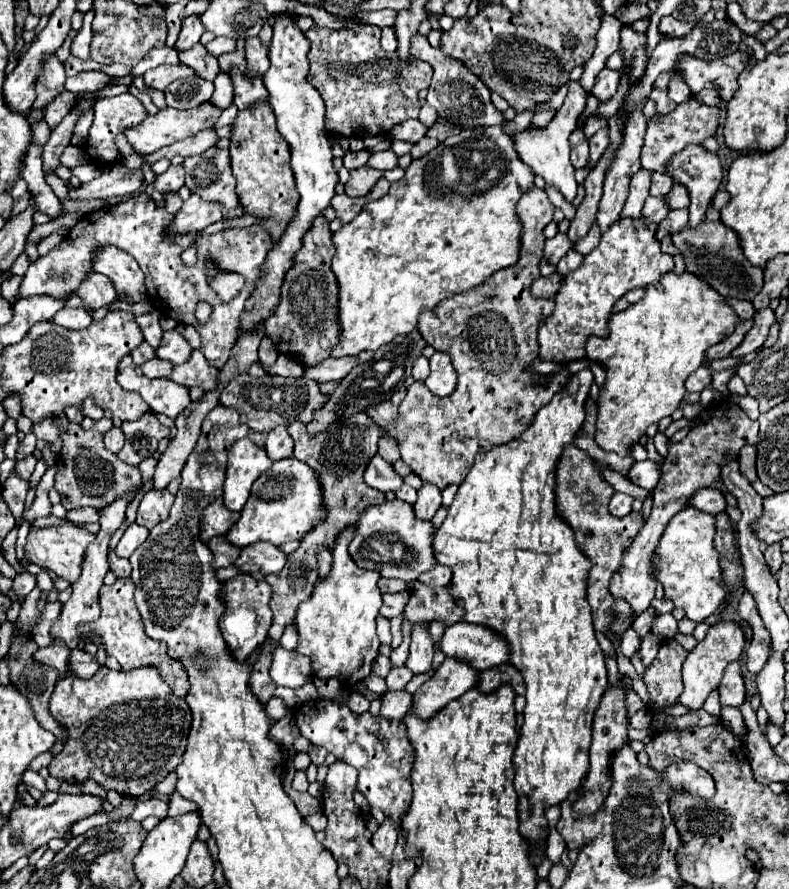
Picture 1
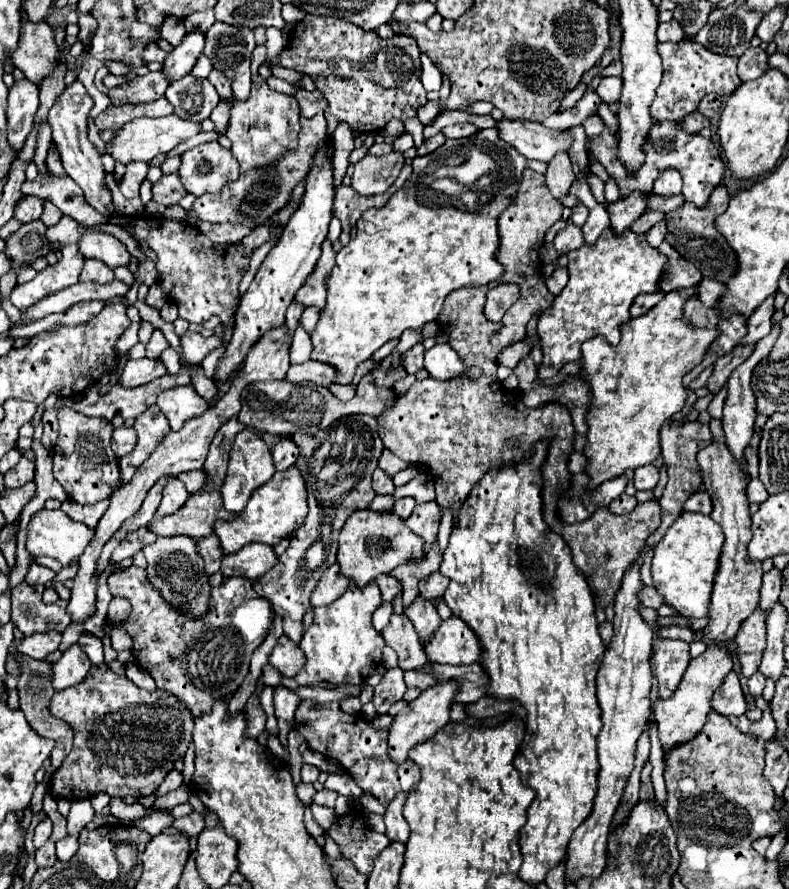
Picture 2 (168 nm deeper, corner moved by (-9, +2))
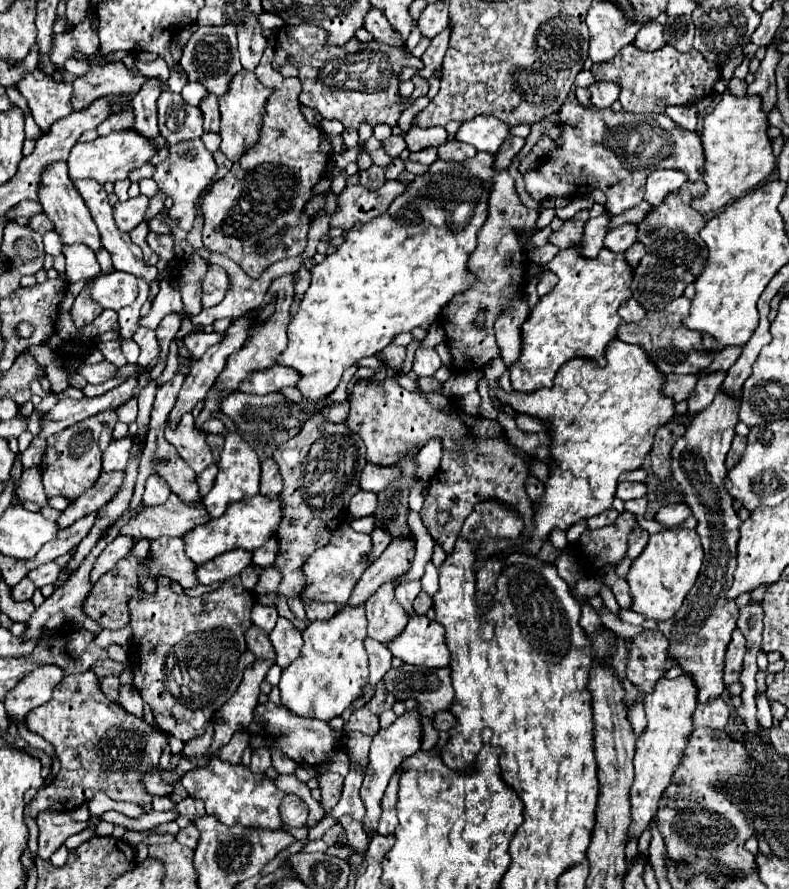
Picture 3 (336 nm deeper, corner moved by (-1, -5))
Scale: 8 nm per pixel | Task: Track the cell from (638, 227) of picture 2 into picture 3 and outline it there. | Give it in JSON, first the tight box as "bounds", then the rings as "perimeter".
{"bounds":[604,223,636,253],"perimeter":[[[630,223],[630,225],[616,227],[614,231],[608,231],[608,235],[604,239],[604,247],[618,251],[618,253],[624,253],[634,241],[636,241],[636,225]]]}

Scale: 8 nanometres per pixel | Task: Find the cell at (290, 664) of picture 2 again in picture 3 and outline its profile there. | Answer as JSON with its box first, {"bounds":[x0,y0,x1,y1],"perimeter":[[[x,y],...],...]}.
{"bounds":[246,625,276,663],"perimeter":[[[252,625],[252,627],[246,631],[246,643],[248,643],[248,649],[250,649],[258,659],[270,659],[272,663],[276,661],[274,645],[270,643],[268,635],[266,635],[264,631],[260,631],[256,625]]]}

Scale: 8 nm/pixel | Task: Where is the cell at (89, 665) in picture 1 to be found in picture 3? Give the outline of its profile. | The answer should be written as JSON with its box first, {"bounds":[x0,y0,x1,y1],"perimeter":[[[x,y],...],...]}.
{"bounds":[4,665,66,721],"perimeter":[[[42,665],[26,675],[4,699],[10,721],[22,721],[26,713],[48,703],[54,687],[58,687],[60,679],[64,677],[66,673],[62,673],[62,667],[58,665]]]}

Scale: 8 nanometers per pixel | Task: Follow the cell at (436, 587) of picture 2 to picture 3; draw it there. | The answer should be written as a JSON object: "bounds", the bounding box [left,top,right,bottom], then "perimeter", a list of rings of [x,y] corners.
{"bounds":[414,591,432,615],"perimeter":[[[420,591],[418,597],[414,599],[414,611],[416,611],[418,615],[426,615],[426,611],[428,611],[430,607],[432,607],[432,597],[430,597],[428,593]]]}

